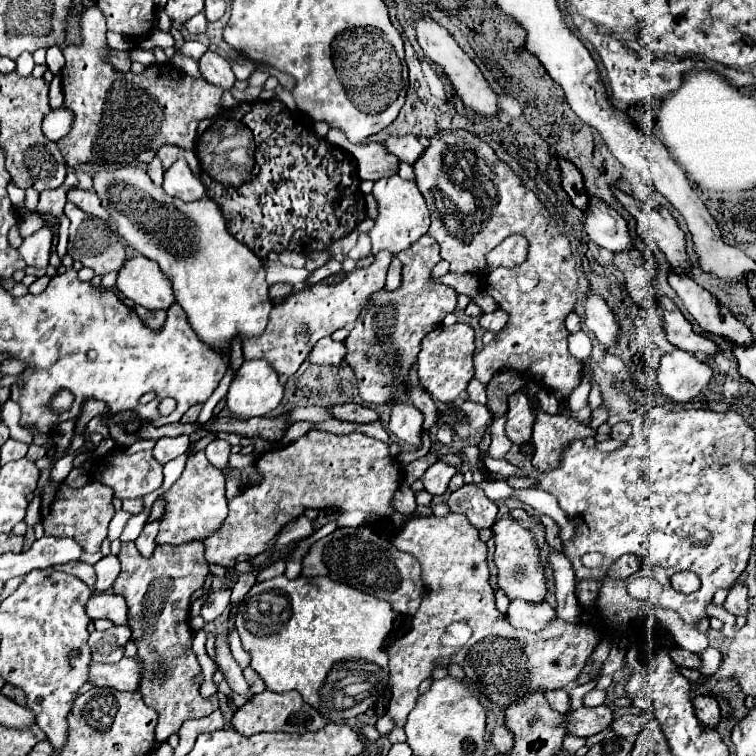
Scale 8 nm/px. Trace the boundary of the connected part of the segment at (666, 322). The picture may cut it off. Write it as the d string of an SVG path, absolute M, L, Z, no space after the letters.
M661 297L659 299L659 311L661 311L663 331L665 331L665 337L667 337L669 343L673 343L675 347L685 349L685 351L697 349L697 351L703 351L703 353L709 353L709 355L719 355L719 349L711 339L697 335L691 329L691 323L687 319L681 321L683 313L677 309L677 305L671 299Z

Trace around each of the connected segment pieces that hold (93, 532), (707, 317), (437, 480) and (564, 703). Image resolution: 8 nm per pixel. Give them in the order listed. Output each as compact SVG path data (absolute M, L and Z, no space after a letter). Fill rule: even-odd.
M43 457L37 461L37 467L41 467L41 477L37 487L41 489L41 523L43 523L45 535L73 537L87 553L97 553L101 549L103 539L107 537L107 525L115 515L113 489L97 481L85 483L79 489L73 489L73 487L67 489L65 483L53 483L51 461L53 461L51 457Z
M673 269L669 271L669 285L683 301L685 309L699 323L699 327L707 333L721 335L737 345L753 343L751 331L745 327L741 319L737 319L727 307L723 307L709 291L699 287L689 275L677 275Z
M437 461L435 465L431 465L425 475L421 477L421 481L425 483L425 489L437 497L437 495L443 495L447 491L447 485L451 481L451 477L457 473L457 467L455 465L449 465L445 461Z
M555 689L555 691L547 691L547 701L549 705L559 711L559 713L565 713L569 709L569 695L565 689Z

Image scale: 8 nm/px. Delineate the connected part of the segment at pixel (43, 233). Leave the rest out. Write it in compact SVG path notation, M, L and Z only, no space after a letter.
M43 227L41 231L37 231L37 235L31 235L23 241L19 253L29 267L45 269L51 257L51 243L53 243L53 233L47 227Z

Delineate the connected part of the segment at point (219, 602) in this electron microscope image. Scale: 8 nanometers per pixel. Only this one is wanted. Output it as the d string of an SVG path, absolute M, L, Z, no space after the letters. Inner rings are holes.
M215 591L207 599L207 603L201 609L201 617L205 619L205 623L217 619L223 613L223 609L229 605L229 595L231 595L231 591Z

